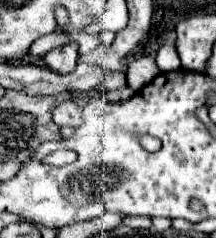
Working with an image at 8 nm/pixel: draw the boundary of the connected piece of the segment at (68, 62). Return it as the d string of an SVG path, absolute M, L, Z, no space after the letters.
M71 42L71 44L59 46L59 48L53 48L51 52L47 52L45 54L45 64L53 72L67 74L67 72L75 70L77 58L79 58L79 46L75 42Z

